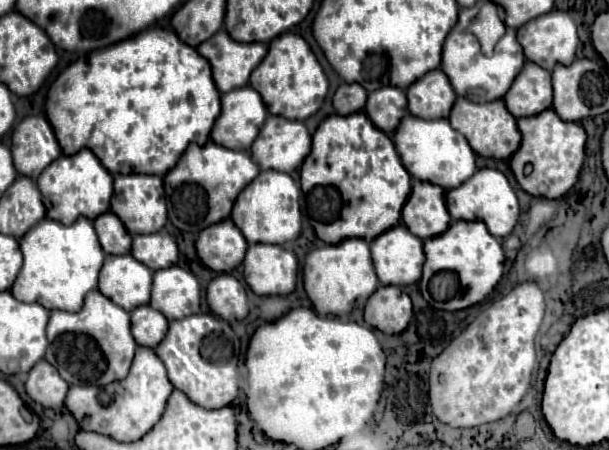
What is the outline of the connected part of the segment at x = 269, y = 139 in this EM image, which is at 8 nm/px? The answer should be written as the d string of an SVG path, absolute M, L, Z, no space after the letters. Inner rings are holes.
M269 114L251 146L251 156L261 170L273 168L289 174L301 166L309 150L311 136L303 122Z

